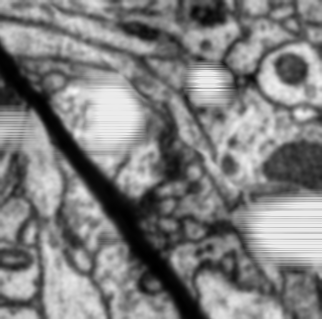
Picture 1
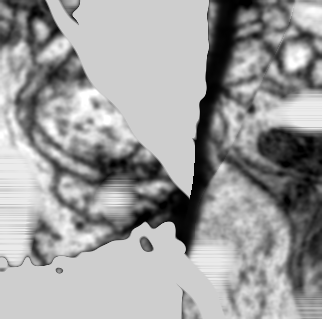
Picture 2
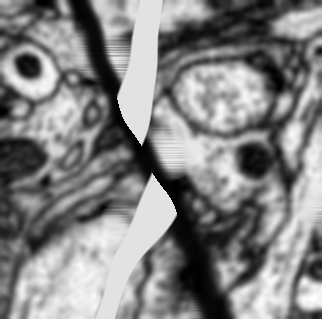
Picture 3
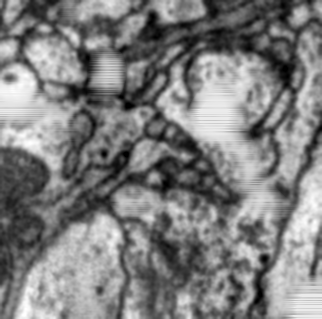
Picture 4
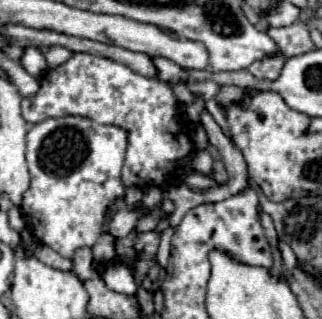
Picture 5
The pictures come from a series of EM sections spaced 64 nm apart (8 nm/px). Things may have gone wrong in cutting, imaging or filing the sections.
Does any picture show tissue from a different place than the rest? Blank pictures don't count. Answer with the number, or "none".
none

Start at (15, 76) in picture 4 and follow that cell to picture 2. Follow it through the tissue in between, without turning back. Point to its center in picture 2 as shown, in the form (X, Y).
(297, 57)

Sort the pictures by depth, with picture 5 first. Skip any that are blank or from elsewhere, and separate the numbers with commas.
5, 1, 3, 4, 2

